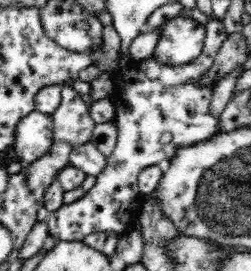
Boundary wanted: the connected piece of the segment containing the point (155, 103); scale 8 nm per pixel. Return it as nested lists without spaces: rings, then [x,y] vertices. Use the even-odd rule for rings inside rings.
[[[209,18],[209,22],[205,25],[205,40],[203,42],[203,50],[201,50],[201,54],[197,56],[193,62],[189,62],[189,64],[181,64],[181,66],[161,66],[152,56],[147,59],[143,59],[141,61],[137,61],[134,64],[129,65],[128,71],[124,75],[120,75],[119,77],[113,76],[113,87],[110,95],[110,100],[115,105],[115,118],[114,123],[117,125],[118,136],[116,147],[114,148],[113,154],[111,156],[106,157],[106,165],[103,168],[101,174],[99,174],[96,179],[95,185],[91,190],[87,192],[82,198],[79,198],[76,202],[72,204],[67,204],[61,206],[57,211],[51,212],[49,211],[47,214],[47,218],[45,218],[44,222],[47,224],[49,228],[49,233],[53,235],[57,240],[82,240],[88,235],[91,235],[93,232],[97,232],[97,230],[109,230],[110,232],[122,232],[122,234],[126,235],[131,233],[131,228],[133,228],[133,223],[137,222],[140,219],[140,207],[142,206],[142,202],[144,201],[143,194],[138,190],[138,177],[139,174],[148,167],[152,167],[153,165],[162,166],[165,162],[170,162],[173,159],[173,156],[176,155],[176,152],[183,147],[188,147],[194,145],[195,143],[204,141],[208,139],[212,134],[218,133],[221,130],[216,130],[216,122],[218,118],[211,116],[208,114],[211,89],[212,88],[198,88],[196,86],[196,82],[201,75],[205,75],[207,71],[213,66],[215,62],[217,53],[221,50],[223,42],[229,36],[227,29],[225,29],[224,24],[221,21],[215,21],[214,18]]]

